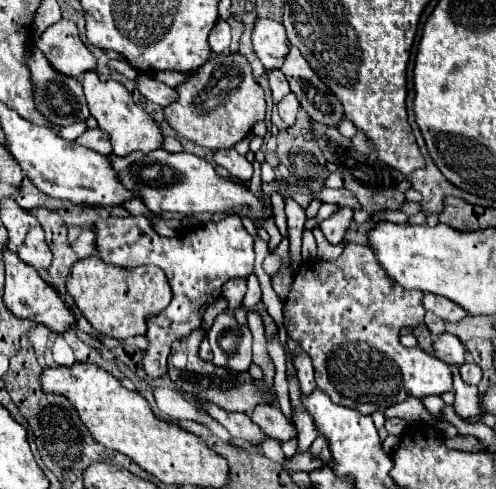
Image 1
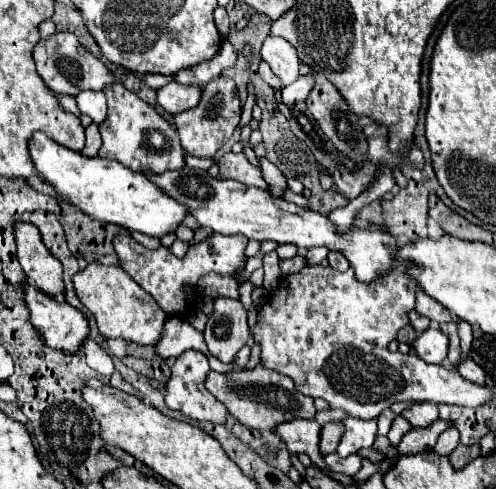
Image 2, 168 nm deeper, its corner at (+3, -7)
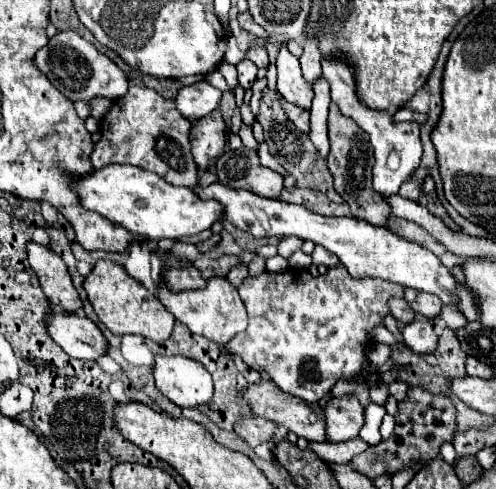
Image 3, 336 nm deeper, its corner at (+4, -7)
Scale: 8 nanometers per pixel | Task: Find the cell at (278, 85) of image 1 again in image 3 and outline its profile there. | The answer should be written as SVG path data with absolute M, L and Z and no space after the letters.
M252 47L246 51L246 59L250 59L256 67L268 67L268 53L264 47Z

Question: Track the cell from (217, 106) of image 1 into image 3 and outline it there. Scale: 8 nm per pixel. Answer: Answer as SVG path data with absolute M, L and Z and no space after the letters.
M214 111L204 119L194 121L190 131L190 143L194 161L200 171L212 169L216 165L216 159L224 155L224 145L226 145L224 129L226 125L220 111Z

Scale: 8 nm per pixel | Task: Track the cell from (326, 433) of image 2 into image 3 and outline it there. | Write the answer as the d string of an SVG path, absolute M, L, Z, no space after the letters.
M356 395L332 397L324 407L328 441L348 441L358 437L358 431L364 423L364 407Z

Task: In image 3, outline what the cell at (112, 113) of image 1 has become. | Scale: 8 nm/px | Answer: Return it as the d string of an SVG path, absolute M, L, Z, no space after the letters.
M132 85L124 99L112 103L104 121L106 123L100 125L100 139L90 155L94 169L126 163L152 171L172 185L196 187L198 167L190 151L192 123L176 109L174 99L166 99L150 87Z

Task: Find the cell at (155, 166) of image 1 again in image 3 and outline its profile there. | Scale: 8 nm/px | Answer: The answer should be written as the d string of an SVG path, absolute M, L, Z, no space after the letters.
M212 183L210 187L196 187L196 193L206 199L216 199L224 205L224 219L234 223L238 229L252 233L254 237L270 237L270 235L298 235L302 239L310 239L316 245L326 247L346 265L352 277L380 277L390 283L398 283L402 287L414 287L418 291L426 291L438 295L442 303L458 301L458 309L464 313L467 321L479 320L478 299L466 287L460 285L454 275L444 267L444 263L428 249L388 231L384 227L376 227L352 217L322 217L310 213L302 205L282 203L276 199L264 199L260 195L252 195L250 191L228 189L220 183Z

